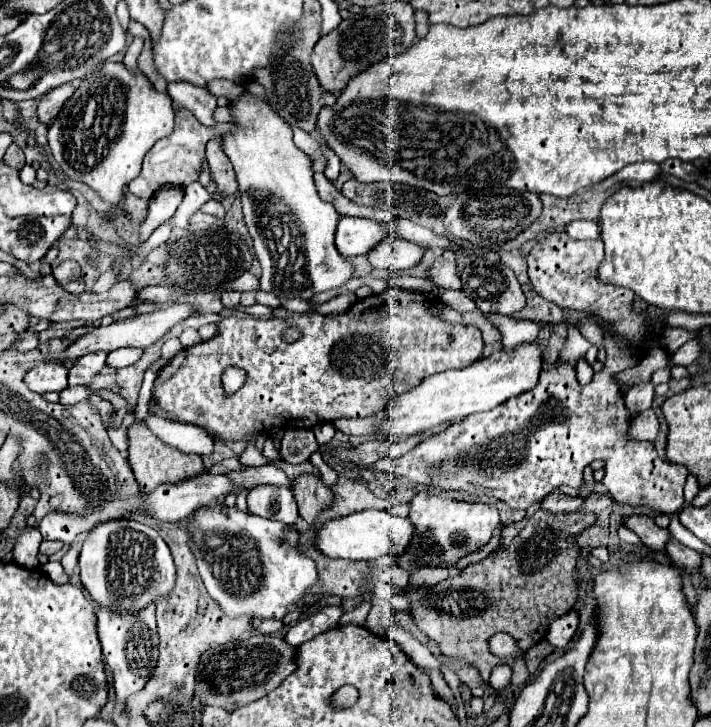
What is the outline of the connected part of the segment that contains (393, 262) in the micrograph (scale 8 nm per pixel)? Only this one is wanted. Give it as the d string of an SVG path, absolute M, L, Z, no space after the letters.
M389 234L379 242L379 246L371 248L367 260L373 268L399 272L413 268L421 260L421 256L423 256L423 246Z

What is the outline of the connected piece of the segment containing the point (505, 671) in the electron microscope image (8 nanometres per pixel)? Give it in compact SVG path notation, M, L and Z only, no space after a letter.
M505 664L495 666L495 670L493 670L491 678L489 678L493 688L505 688L509 684L509 680L511 680L511 668L505 666Z

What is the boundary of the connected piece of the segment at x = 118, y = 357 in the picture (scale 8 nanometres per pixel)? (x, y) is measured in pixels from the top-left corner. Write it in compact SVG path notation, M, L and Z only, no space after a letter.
M119 348L119 350L113 350L107 356L107 366L111 366L111 368L129 366L129 364L137 362L141 358L141 354L143 354L141 348Z

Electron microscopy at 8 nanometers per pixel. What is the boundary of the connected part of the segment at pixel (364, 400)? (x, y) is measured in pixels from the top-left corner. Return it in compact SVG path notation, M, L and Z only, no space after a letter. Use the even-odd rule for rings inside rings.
M393 286L383 294L357 300L347 312L339 316L293 312L283 320L265 320L253 316L223 318L219 320L219 332L215 338L181 350L159 372L153 388L157 412L201 426L223 440L243 440L245 436L269 432L271 428L297 428L297 422L305 422L305 428L313 428L315 424L333 422L343 416L373 416L381 412L393 396L415 388L425 376L451 368L465 368L481 358L485 346L481 330L477 326L441 320L439 304L441 302L431 294L409 292ZM289 326L299 326L303 330L303 338L293 344L283 342L281 334ZM229 366L243 368L247 372L247 380L235 394L225 396L221 374Z

